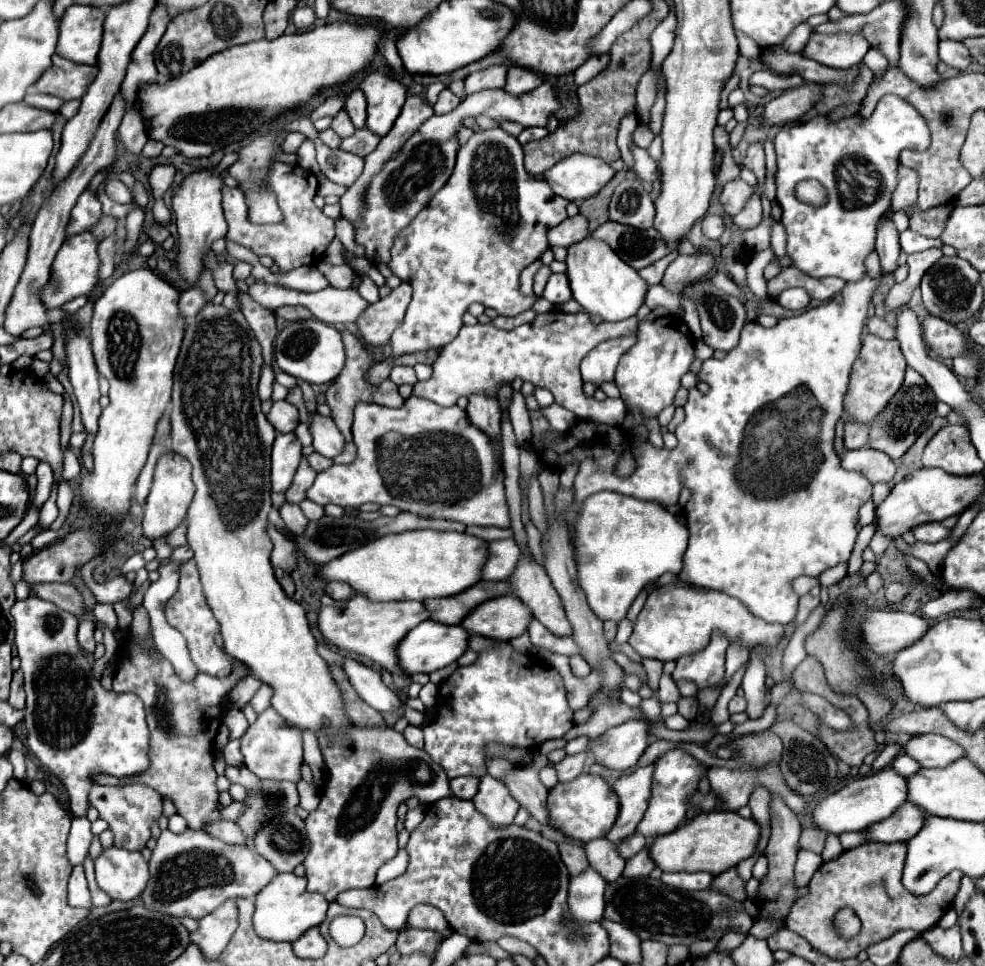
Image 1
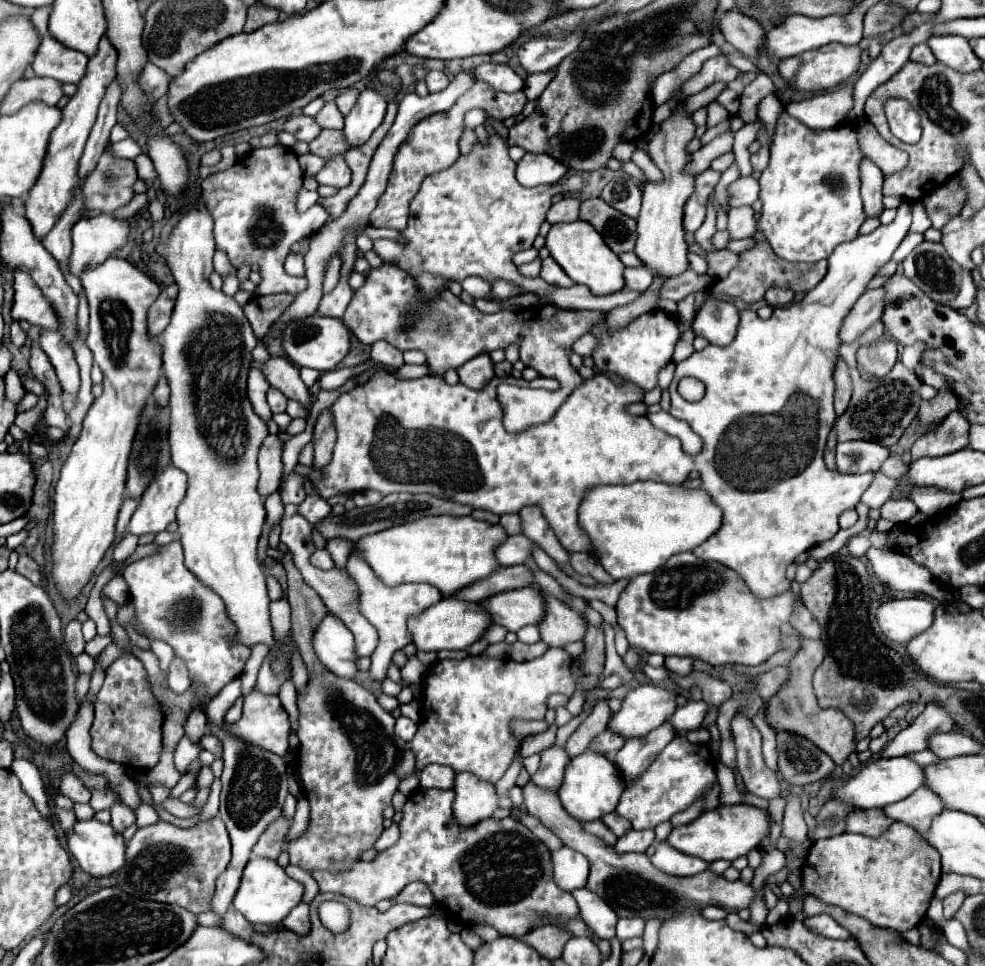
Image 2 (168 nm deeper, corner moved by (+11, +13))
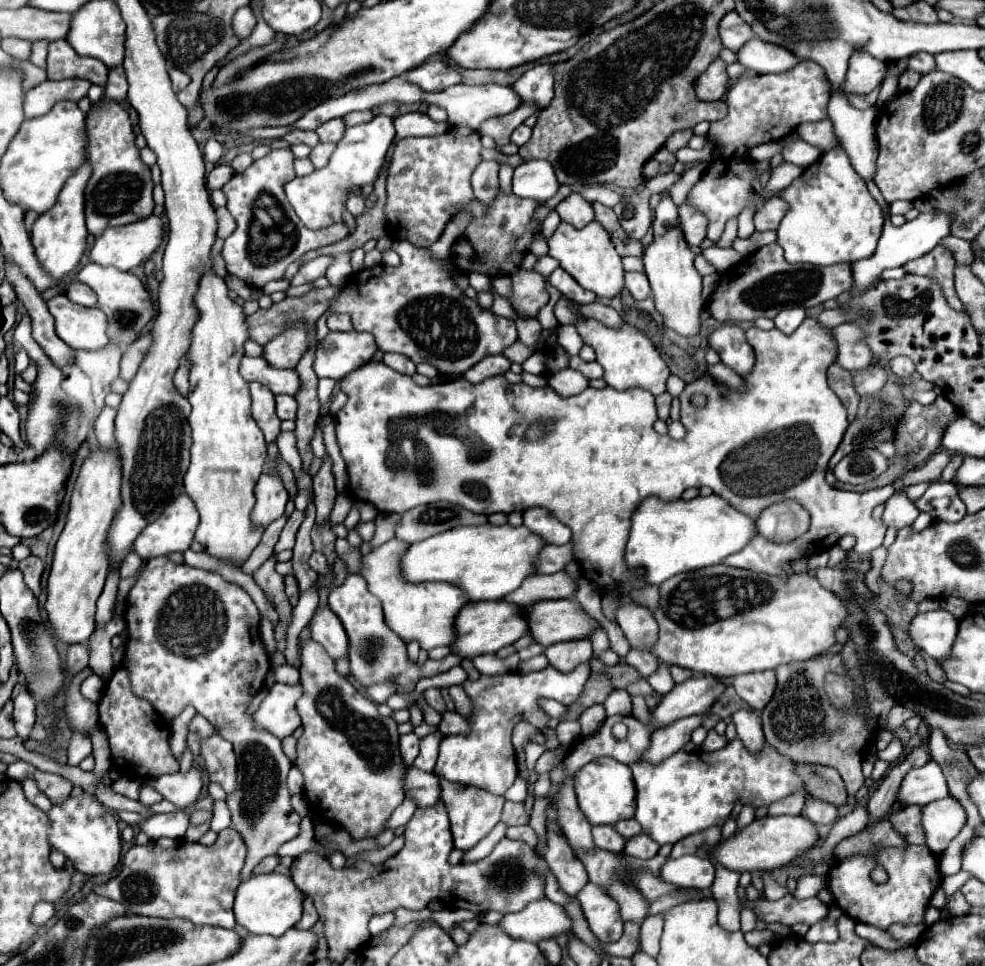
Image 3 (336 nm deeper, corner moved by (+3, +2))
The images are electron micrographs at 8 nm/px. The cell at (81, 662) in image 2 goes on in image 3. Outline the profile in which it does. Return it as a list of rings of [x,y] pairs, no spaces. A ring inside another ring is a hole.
[[[90,675],[90,677],[84,679],[82,685],[80,685],[80,693],[82,693],[86,699],[90,699],[92,703],[98,703],[98,701],[100,701],[102,691],[104,691],[104,683],[102,683],[102,679],[100,679],[98,675]]]

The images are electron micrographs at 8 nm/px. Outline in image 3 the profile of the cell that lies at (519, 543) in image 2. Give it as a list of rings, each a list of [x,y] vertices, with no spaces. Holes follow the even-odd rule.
[[[572,543],[568,545],[546,545],[536,559],[536,573],[556,573],[572,561]]]

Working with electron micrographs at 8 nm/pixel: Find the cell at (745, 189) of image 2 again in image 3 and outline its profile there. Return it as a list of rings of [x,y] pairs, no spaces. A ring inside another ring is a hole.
[[[772,197],[772,199],[764,201],[764,205],[754,213],[756,231],[776,229],[776,225],[782,221],[784,213],[786,213],[786,205],[780,197]]]

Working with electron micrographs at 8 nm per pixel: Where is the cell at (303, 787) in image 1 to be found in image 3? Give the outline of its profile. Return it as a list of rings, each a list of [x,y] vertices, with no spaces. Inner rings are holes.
[[[288,664],[276,667],[276,669],[274,669],[274,675],[277,682],[288,685],[296,685],[300,683],[299,669]]]

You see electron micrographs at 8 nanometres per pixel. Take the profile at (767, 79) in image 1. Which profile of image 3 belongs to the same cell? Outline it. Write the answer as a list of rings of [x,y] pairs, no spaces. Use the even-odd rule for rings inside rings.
[[[716,59],[710,63],[710,67],[698,77],[696,97],[702,101],[718,101],[728,91],[728,73],[726,63],[722,59]]]

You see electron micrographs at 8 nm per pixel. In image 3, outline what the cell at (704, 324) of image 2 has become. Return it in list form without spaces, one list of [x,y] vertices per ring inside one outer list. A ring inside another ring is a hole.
[[[722,325],[708,337],[708,345],[720,355],[720,361],[734,369],[738,375],[746,375],[754,365],[754,351],[746,341],[746,333],[738,325]]]

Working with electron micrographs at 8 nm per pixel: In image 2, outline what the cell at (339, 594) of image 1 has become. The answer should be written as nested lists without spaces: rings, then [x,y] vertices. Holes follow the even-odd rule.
[[[314,550],[310,562],[312,562],[312,566],[322,568],[322,570],[330,570],[330,568],[334,568],[334,562],[332,562],[328,550]]]

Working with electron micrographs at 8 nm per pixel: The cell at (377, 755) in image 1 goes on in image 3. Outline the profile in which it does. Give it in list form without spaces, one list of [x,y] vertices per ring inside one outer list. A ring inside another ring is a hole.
[[[306,641],[302,647],[302,697],[296,703],[296,709],[302,717],[302,737],[296,745],[296,767],[304,775],[304,795],[314,809],[318,809],[324,819],[344,827],[352,839],[378,837],[394,809],[404,801],[404,773],[408,765],[404,763],[398,749],[398,723],[392,717],[382,717],[376,703],[364,697],[344,675],[334,667],[334,661],[316,645]]]

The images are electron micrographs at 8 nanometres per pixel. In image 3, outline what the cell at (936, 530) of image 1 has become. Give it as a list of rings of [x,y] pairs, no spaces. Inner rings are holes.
[[[896,491],[896,493],[886,501],[886,509],[884,509],[882,521],[884,521],[888,527],[904,529],[904,527],[910,527],[910,525],[916,521],[918,515],[920,515],[920,511],[914,507],[914,503],[912,503],[902,491]]]

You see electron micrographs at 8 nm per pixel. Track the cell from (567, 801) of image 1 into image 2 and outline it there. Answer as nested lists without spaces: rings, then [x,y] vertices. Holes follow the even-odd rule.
[[[582,752],[580,756],[574,756],[568,762],[558,796],[570,816],[574,816],[580,822],[590,822],[602,818],[604,814],[614,812],[622,792],[624,792],[624,778],[620,778],[620,772],[616,770],[616,766],[612,766],[612,760],[608,760],[608,756],[604,754]]]

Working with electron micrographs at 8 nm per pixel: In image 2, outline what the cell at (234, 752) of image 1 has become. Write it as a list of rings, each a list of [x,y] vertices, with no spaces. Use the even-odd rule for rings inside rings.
[[[206,734],[204,738],[202,738],[202,748],[206,748],[208,752],[212,752],[214,756],[222,756],[222,744],[218,742],[218,738],[216,736],[212,736],[212,734]]]

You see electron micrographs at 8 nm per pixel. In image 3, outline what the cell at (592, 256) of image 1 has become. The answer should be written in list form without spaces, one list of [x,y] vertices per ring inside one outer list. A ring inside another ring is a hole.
[[[592,221],[582,229],[574,229],[568,223],[560,223],[556,233],[548,239],[548,255],[558,259],[560,267],[568,271],[584,289],[594,291],[598,297],[612,299],[624,289],[624,267],[620,263],[620,255],[616,253],[606,229]]]

